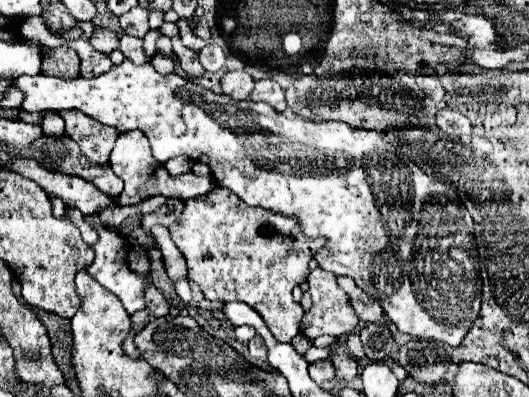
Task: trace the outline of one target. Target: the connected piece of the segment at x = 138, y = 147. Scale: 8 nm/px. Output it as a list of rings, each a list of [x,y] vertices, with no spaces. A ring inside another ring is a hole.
[[[130,130],[130,132],[120,134],[120,138],[116,140],[116,146],[110,154],[110,166],[124,180],[124,192],[118,198],[120,206],[132,206],[132,204],[138,204],[144,198],[150,198],[156,194],[162,194],[166,198],[176,196],[180,200],[188,200],[194,196],[208,194],[216,186],[212,176],[200,178],[192,172],[180,174],[180,176],[170,176],[168,170],[164,168],[164,164],[158,164],[158,160],[154,160],[154,156],[150,152],[150,144],[148,144],[144,132],[140,132],[140,130]]]

